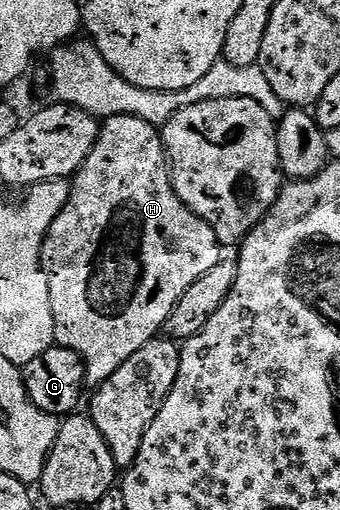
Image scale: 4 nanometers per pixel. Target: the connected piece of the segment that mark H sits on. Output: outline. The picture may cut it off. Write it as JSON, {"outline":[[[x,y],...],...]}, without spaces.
{"outline":[[[112,116],[101,123],[98,139],[84,164],[72,179],[70,187],[70,199],[63,206],[60,216],[52,224],[42,246],[42,267],[48,276],[48,292],[52,300],[52,320],[54,321],[54,340],[57,345],[68,348],[82,357],[86,365],[86,380],[91,387],[97,388],[101,382],[108,380],[128,356],[136,356],[144,344],[148,344],[154,338],[163,333],[168,316],[172,316],[172,308],[216,264],[224,261],[224,247],[218,241],[216,232],[200,216],[192,213],[180,200],[180,196],[174,191],[172,167],[166,157],[166,145],[162,143],[162,135],[159,127],[148,124],[148,120],[140,120],[136,116]]]}

